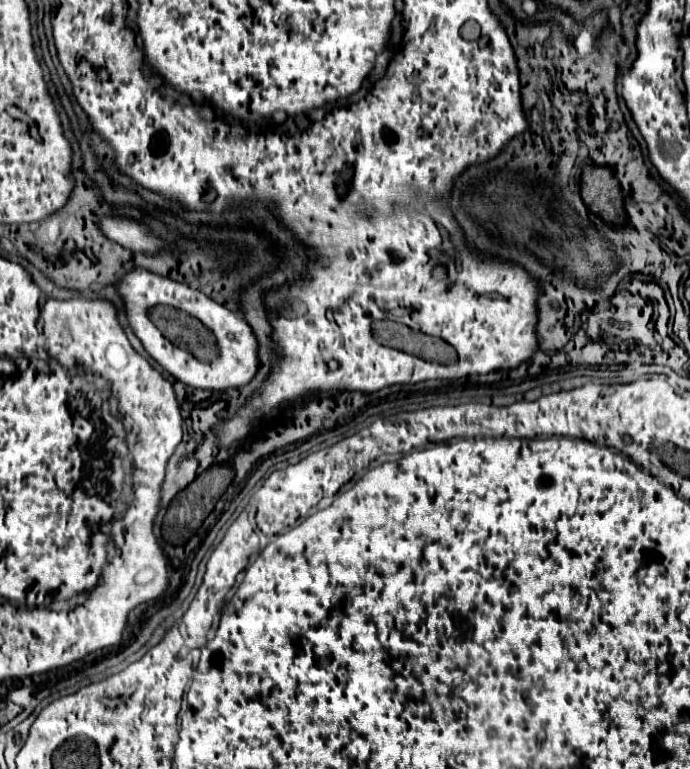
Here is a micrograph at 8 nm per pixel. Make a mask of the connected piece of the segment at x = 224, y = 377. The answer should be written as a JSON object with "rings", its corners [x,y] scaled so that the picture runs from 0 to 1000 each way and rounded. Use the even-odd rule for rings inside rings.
{"rings":[[[194,350],[186,358],[180,358],[180,363],[174,365],[171,373],[183,391],[186,415],[191,420],[200,441],[206,443],[209,454],[258,495],[264,495],[275,503],[284,503],[284,506],[328,508],[333,503],[345,506],[345,503],[359,501],[368,493],[368,488],[374,485],[374,441],[371,441],[365,425],[359,423],[359,417],[354,412],[348,412],[345,407],[322,399],[319,394],[307,391],[287,376],[278,376],[267,368],[255,368],[249,363],[214,355],[209,350]],[[223,397],[249,397],[249,399],[275,404],[275,410],[293,415],[293,420],[299,420],[316,441],[319,464],[313,467],[313,472],[293,472],[293,469],[281,467],[278,462],[270,462],[270,456],[252,451],[252,446],[246,446],[214,412],[214,407]]]}

